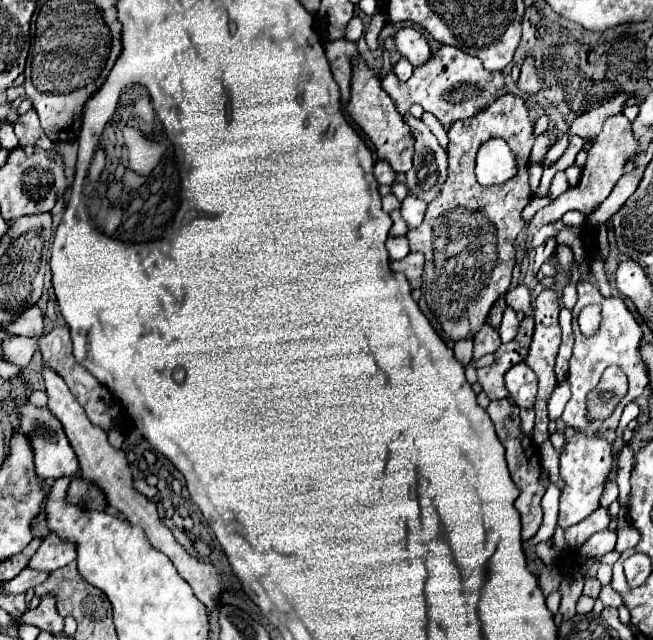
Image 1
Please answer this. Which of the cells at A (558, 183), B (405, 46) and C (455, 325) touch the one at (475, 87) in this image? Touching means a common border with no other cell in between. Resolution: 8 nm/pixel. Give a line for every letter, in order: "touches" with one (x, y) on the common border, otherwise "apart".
A: apart
B: touches (424, 62)
C: touches (475, 114)

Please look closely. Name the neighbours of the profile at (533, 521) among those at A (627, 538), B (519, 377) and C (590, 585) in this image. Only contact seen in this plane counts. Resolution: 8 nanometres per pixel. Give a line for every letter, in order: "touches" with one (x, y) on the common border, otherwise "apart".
A: apart
B: touches (519, 417)
C: apart

